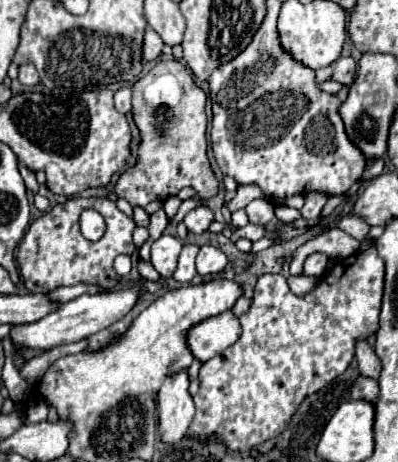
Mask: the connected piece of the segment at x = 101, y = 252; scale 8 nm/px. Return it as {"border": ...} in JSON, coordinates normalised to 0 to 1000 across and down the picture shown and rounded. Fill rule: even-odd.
{"border":[[[183,426],[153,444],[138,444],[108,470],[88,474],[73,487],[63,513],[43,535],[43,569],[58,595],[63,621],[78,634],[118,634],[143,621],[193,617],[193,613],[224,613],[224,617],[249,617],[259,626],[284,626],[294,617],[284,561],[304,548],[314,552],[339,548],[334,496],[339,496],[339,478],[314,461],[304,461],[289,448],[289,439],[274,431]],[[224,448],[244,452],[269,483],[264,509],[239,526],[219,522],[198,500],[198,465]]]}

